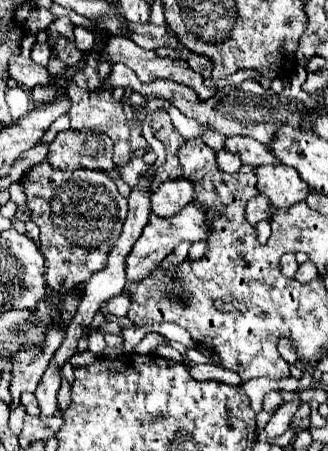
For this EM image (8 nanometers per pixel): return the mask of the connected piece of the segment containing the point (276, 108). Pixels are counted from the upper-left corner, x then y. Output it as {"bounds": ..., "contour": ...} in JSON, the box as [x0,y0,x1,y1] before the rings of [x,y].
{"bounds":[107,63,311,143],"contour":[[[115,63],[111,69],[111,77],[107,79],[107,87],[125,87],[125,89],[133,89],[141,95],[145,95],[147,99],[165,99],[171,105],[175,105],[187,119],[195,119],[201,125],[225,135],[225,137],[233,137],[233,135],[247,135],[257,139],[259,143],[267,143],[271,141],[271,137],[275,135],[275,129],[279,129],[279,125],[301,125],[301,119],[305,115],[309,115],[311,111],[303,107],[301,101],[295,99],[279,99],[279,95],[275,95],[271,89],[265,89],[261,83],[249,79],[243,81],[241,85],[227,85],[223,89],[217,89],[217,93],[207,99],[207,101],[199,101],[197,93],[181,83],[173,83],[173,81],[151,81],[147,85],[143,85],[137,77],[133,69],[127,69],[127,65],[119,65]]]}

